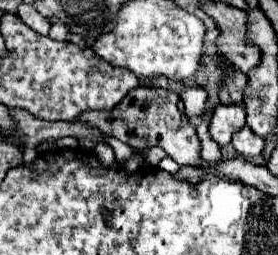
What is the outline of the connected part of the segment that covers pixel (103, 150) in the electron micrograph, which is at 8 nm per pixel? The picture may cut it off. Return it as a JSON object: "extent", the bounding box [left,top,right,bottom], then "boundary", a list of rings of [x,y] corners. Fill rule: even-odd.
{"extent":[93,143,115,167],"boundary":[[[97,143],[93,151],[95,151],[95,155],[97,155],[97,159],[99,159],[99,163],[101,163],[103,167],[113,167],[113,165],[115,165],[113,149],[111,149],[107,143]]]}

